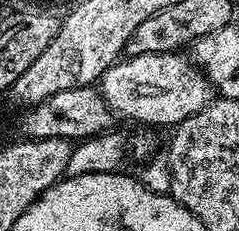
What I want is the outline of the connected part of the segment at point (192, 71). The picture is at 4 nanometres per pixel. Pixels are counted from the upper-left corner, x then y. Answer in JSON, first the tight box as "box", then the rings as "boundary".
{"box":[97,52,213,127],"boundary":[[[178,52],[150,53],[149,55],[137,55],[120,59],[103,72],[97,88],[103,94],[105,103],[115,114],[116,118],[128,117],[131,121],[140,121],[143,125],[168,125],[174,127],[185,119],[189,119],[197,111],[211,104],[213,90],[199,66],[187,61]]]}

